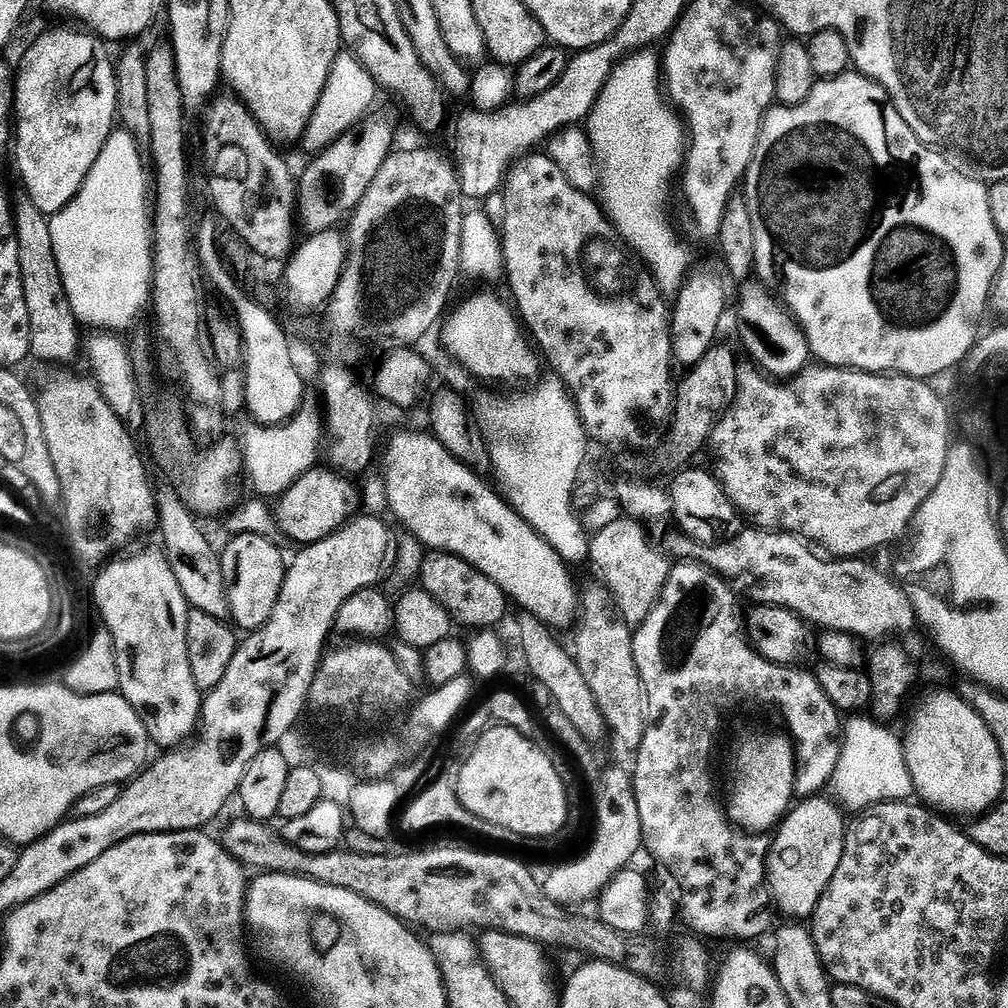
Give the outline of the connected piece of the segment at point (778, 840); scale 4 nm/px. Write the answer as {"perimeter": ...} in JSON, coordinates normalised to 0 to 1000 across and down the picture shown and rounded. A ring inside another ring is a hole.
{"perimeter":[[[802,790],[791,802],[790,799],[783,801],[769,822],[766,838],[763,836],[760,841],[760,881],[771,899],[782,908],[779,910],[805,910],[814,882],[833,854],[838,820],[839,810],[827,795],[817,790]]]}

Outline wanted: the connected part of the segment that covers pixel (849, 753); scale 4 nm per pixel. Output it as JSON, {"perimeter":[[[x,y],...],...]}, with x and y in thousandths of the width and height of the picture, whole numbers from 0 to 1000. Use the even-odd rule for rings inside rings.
{"perimeter":[[[849,708],[838,713],[835,718],[833,752],[829,755],[827,775],[829,774],[830,784],[841,793],[842,800],[849,802],[845,804],[856,804],[863,798],[876,798],[879,794],[901,794],[907,786],[894,731],[885,730],[883,723],[876,722],[875,719],[868,718],[873,716],[865,714],[860,714],[857,708]]]}

